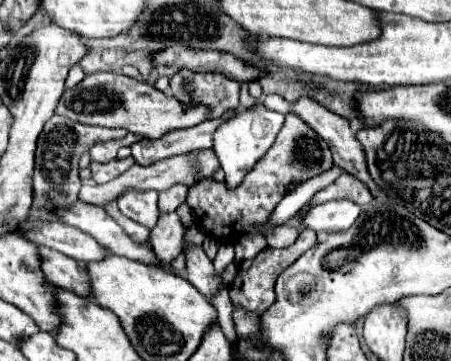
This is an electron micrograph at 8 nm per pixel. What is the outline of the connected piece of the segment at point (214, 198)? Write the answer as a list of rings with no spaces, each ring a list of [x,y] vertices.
[[[287,113],[285,123],[271,145],[271,149],[257,161],[257,165],[245,175],[243,183],[235,189],[227,189],[225,183],[215,179],[203,179],[187,189],[187,205],[193,209],[199,225],[207,235],[217,237],[223,243],[233,243],[239,235],[263,227],[283,199],[285,191],[295,181],[307,181],[313,175],[319,175],[331,169],[333,159],[329,145],[297,115]]]

